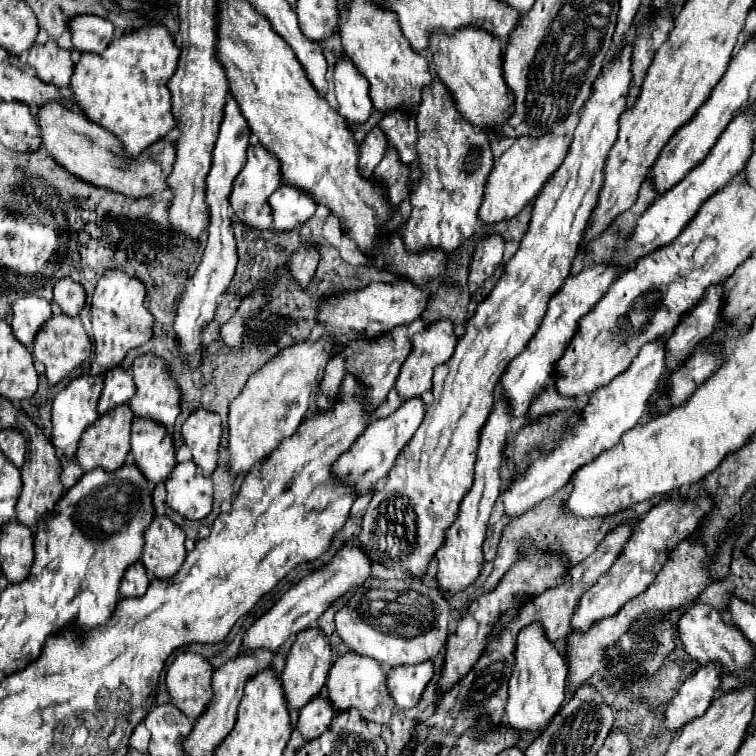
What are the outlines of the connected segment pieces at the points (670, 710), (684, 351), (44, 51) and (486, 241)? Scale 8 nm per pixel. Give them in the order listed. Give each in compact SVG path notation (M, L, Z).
M708 663L698 671L694 671L680 685L678 693L668 703L662 719L664 729L668 731L682 729L688 721L702 715L710 707L718 691L718 685L720 685L718 677L720 677L720 669L716 663Z
M718 285L706 291L706 295L698 303L698 307L694 307L694 311L682 315L678 327L666 341L666 365L668 365L666 375L674 371L674 363L682 363L682 359L686 359L686 355L690 355L690 351L694 351L694 347L698 347L698 343L714 331L720 307L722 307L722 287Z
M48 39L44 45L34 45L28 51L28 65L32 65L38 77L56 87L68 87L74 73L74 63L70 51L64 51L56 45L54 39Z
M488 235L482 237L476 245L472 263L470 263L470 275L468 283L474 283L476 287L482 287L488 277L494 275L496 267L502 261L504 253L504 239L500 235Z

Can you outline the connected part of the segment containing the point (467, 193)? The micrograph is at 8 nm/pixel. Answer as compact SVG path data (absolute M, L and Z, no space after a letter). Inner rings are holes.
M434 79L430 87L424 87L422 103L416 113L418 167L424 175L410 195L412 215L406 221L406 229L402 229L402 241L410 251L438 247L450 255L474 235L478 207L482 203L486 177L494 167L494 157L488 135L458 117L460 113L452 97L438 79Z

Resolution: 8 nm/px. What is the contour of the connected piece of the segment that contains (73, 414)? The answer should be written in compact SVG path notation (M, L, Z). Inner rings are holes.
M82 375L78 379L72 379L64 391L60 391L52 405L52 445L56 449L62 449L64 457L68 461L74 459L74 453L78 449L78 441L88 425L92 425L98 419L98 399L102 393L104 375Z

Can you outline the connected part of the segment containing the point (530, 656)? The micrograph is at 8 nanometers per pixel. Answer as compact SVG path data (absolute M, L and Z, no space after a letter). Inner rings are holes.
M538 623L524 627L518 633L518 647L516 647L516 665L510 677L510 691L508 691L508 707L506 707L506 721L516 731L528 731L540 735L554 715L560 711L566 699L566 675L568 667L564 657L558 653L554 645L542 633Z

